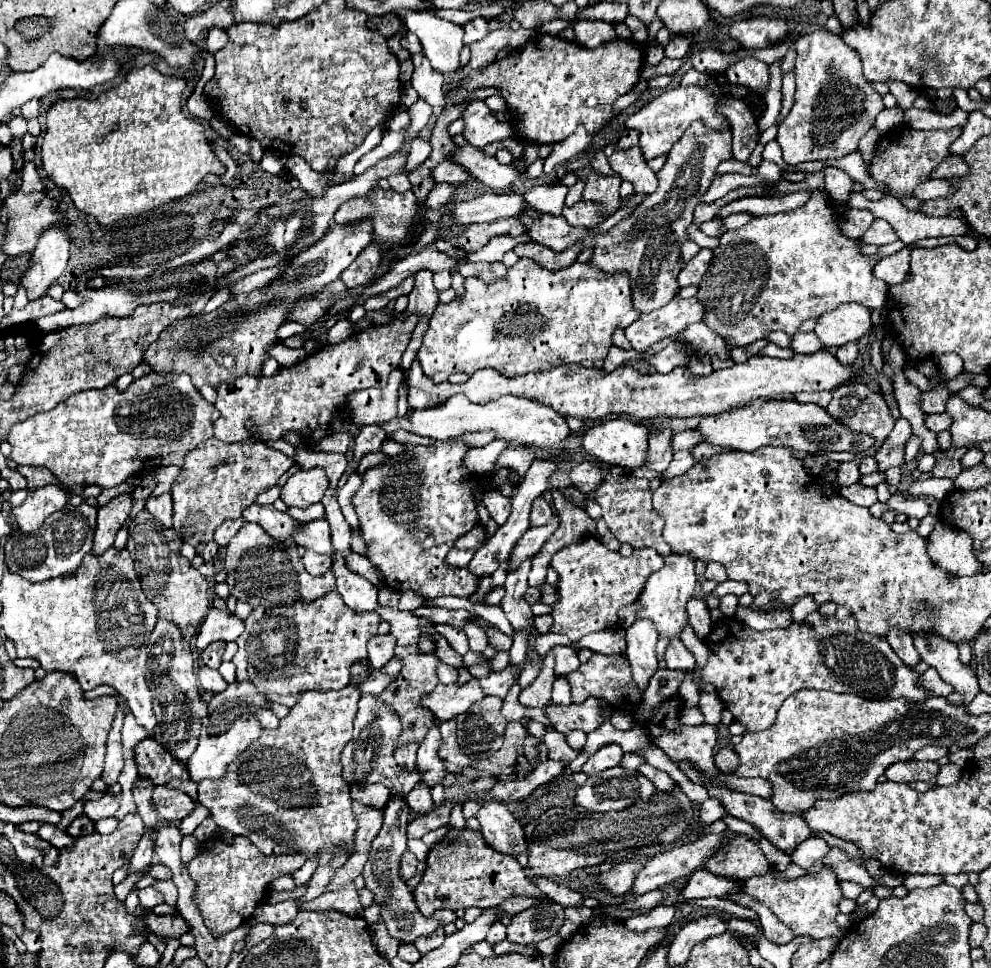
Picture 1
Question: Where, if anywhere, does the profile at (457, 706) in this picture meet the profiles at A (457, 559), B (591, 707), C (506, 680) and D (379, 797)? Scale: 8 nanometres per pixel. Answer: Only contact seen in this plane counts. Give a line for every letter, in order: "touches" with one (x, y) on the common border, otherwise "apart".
A: apart
B: apart
C: touches (480, 686)
D: apart

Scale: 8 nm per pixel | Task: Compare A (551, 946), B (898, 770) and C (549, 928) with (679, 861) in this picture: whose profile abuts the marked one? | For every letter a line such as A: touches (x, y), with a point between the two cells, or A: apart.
A: apart
B: apart
C: apart

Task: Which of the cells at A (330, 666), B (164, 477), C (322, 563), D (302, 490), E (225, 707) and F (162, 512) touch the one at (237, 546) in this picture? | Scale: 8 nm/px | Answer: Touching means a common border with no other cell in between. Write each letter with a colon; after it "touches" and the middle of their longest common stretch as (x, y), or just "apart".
A: touches (294, 601)
B: apart
C: touches (309, 572)
D: apart
E: apart
F: apart

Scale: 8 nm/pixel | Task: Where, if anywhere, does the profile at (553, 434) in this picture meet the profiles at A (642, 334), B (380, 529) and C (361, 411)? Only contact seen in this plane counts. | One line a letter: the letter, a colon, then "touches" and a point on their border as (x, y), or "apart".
A: apart
B: touches (447, 439)
C: touches (388, 420)

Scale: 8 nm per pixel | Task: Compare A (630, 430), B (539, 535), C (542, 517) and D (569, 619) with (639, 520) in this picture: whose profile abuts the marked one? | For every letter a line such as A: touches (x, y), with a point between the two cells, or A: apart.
A: touches (622, 467)
B: apart
C: apart
D: touches (649, 547)

